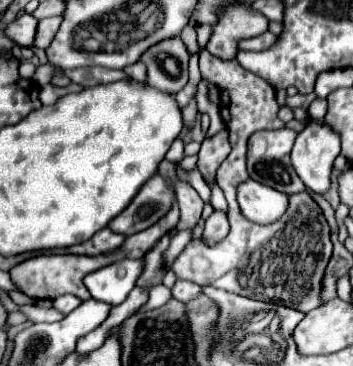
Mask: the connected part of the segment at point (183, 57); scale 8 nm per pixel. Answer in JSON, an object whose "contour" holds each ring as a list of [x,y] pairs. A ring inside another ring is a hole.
{"contour":[[[171,37],[169,41],[159,41],[143,53],[141,59],[147,65],[147,83],[153,87],[177,93],[187,85],[187,63],[189,53],[181,41],[181,37]]]}

